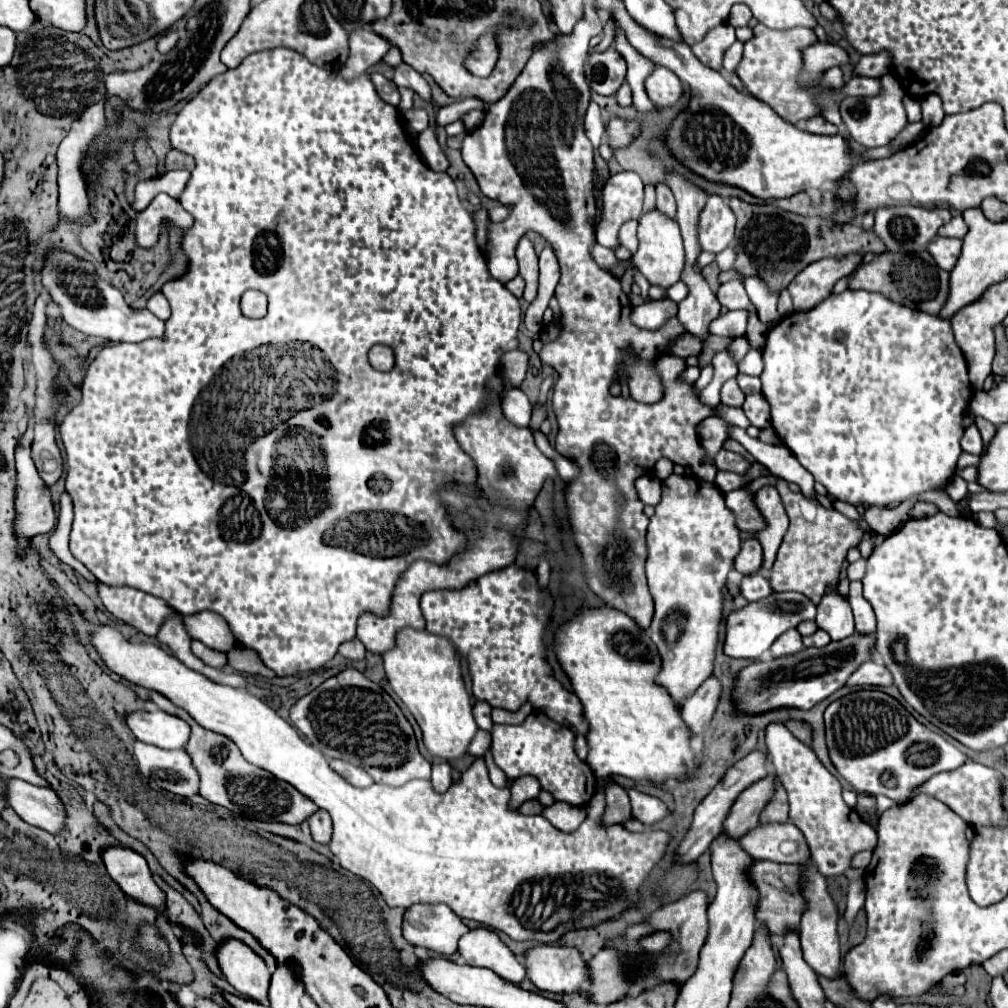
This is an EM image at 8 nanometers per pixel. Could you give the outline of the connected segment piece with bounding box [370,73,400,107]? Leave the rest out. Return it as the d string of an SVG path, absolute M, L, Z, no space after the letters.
M378 73L370 75L370 79L372 79L372 83L374 83L374 87L376 87L378 95L382 97L382 101L384 101L384 103L388 103L388 105L398 107L398 103L400 103L400 95L398 95L396 85L394 85L392 81L388 81L386 77L378 75Z

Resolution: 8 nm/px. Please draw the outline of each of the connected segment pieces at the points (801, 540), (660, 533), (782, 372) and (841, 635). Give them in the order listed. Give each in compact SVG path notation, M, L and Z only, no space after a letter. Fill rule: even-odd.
M778 479L774 487L778 489L782 497L782 505L790 517L790 527L788 527L788 541L782 541L782 547L774 563L774 571L770 573L770 587L776 593L798 591L806 595L814 605L818 605L820 599L826 595L826 591L838 585L838 575L846 559L846 553L848 549L856 547L862 541L864 529L856 521L850 521L848 517L838 513L836 509L830 509L826 519L808 521L802 517L802 509L800 509L802 495L792 493L784 479Z
M674 473L664 481L662 501L656 505L656 515L648 527L646 575L656 603L650 639L662 659L656 683L666 689L678 709L712 675L722 617L722 589L740 551L740 543L740 531L734 525L732 511L726 509L724 495L714 483ZM672 623L680 627L680 633L670 643L662 627Z
M846 289L840 295L830 295L828 299L824 299L824 303L816 305L810 311L792 313L790 317L782 319L776 327L772 327L766 335L762 357L766 363L764 373L760 375L762 395L766 397L772 409L772 427L776 435L784 441L784 445L800 461L800 465L806 467L814 475L814 479L828 489L830 497L852 505L892 507L892 505L900 505L912 495L924 493L928 489L944 487L954 475L958 455L962 453L960 449L960 437L964 435L962 415L972 399L972 387L968 381L968 367L964 355L954 341L950 321L938 319L934 315L926 315L922 311L910 311L908 307L898 307L896 303L890 303L886 297L878 293Z
M830 591L818 605L816 625L830 635L832 641L842 641L854 633L854 619L850 615L850 605L838 591Z

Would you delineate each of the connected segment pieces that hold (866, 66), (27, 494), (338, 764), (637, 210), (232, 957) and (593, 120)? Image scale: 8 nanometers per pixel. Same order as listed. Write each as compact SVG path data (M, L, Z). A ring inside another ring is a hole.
M878 53L878 55L864 55L858 65L854 67L852 75L860 75L860 77L874 77L880 79L884 73L890 71L890 55L886 53Z
M18 445L16 449L16 517L14 517L14 537L16 537L16 555L26 557L30 541L40 533L50 533L56 525L54 507L50 501L48 487L38 479L38 471L34 471L34 461L30 459L30 449Z
M332 759L332 761L330 761L330 767L332 767L342 779L346 779L348 783L352 783L354 787L370 787L370 785L374 783L374 781L370 779L370 775L366 775L364 769L354 767L354 765L350 765L350 763L342 761L342 759Z
M622 171L610 176L604 187L604 207L596 225L596 241L602 247L616 251L620 247L618 229L628 219L638 219L642 213L644 184L634 172Z
M224 939L216 947L218 965L226 981L252 1001L264 1001L268 995L270 973L262 957L238 939Z
M594 101L588 107L584 131L586 131L586 137L590 139L590 143L594 145L594 149L598 149L600 143L602 143L602 135L604 135L604 121L602 121L602 115L600 115L600 107Z

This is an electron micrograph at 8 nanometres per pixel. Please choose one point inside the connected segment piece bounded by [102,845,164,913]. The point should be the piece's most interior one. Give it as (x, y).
(128, 869)

